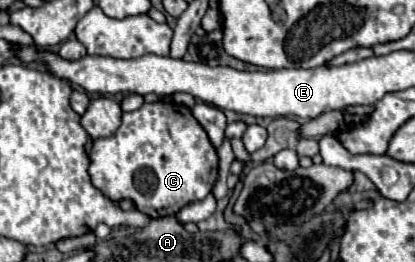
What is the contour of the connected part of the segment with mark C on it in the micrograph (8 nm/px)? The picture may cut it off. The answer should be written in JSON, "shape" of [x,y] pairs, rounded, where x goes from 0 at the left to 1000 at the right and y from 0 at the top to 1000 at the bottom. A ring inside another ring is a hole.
{"shape":[[[419,385],[347,393],[318,431],[294,431],[294,477],[284,500],[270,523],[227,531],[212,607],[212,660],[231,721],[241,721],[260,760],[265,744],[284,744],[280,767],[313,760],[333,805],[366,836],[424,821],[443,782],[492,760],[511,729],[525,676],[525,592],[496,500],[448,401],[429,401]]]}

